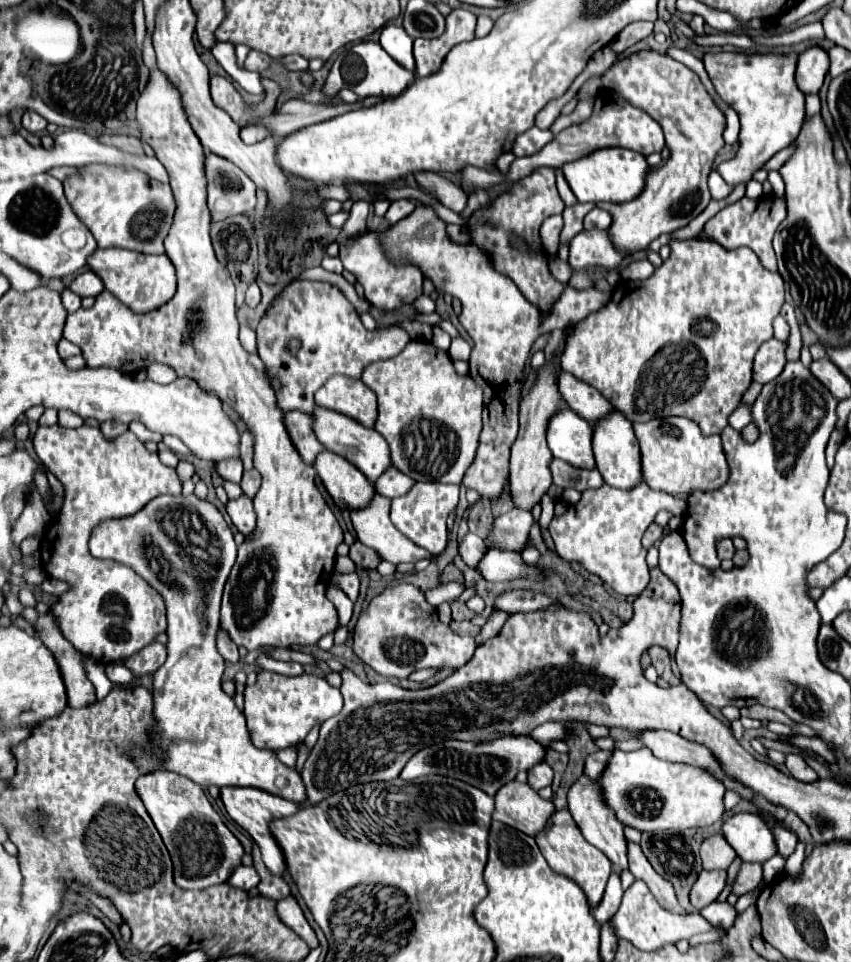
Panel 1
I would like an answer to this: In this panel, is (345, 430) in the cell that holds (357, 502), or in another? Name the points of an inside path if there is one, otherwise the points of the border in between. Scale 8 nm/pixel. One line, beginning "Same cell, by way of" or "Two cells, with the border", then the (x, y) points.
Two cells, with the border (325, 450), (332, 451), (347, 459), (361, 473), (364, 473), (371, 483), (375, 484)

